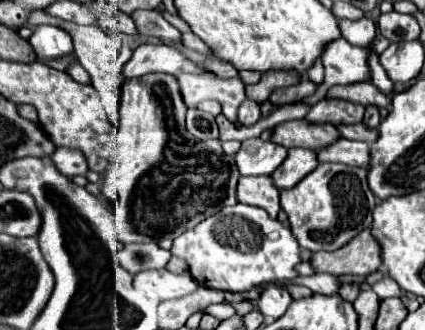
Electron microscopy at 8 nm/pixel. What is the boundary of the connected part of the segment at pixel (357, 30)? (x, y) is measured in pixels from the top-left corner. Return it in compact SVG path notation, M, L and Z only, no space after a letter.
M360 18L356 22L348 22L348 20L338 20L340 28L344 30L344 38L356 46L364 46L370 50L370 42L376 36L376 26L370 18Z

